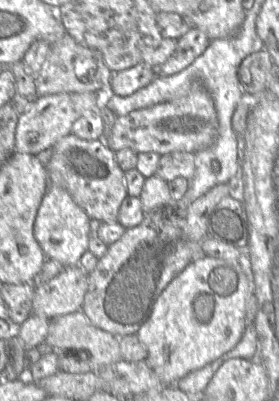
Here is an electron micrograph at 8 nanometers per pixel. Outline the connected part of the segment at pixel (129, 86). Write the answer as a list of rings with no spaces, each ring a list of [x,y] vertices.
[[[139,63],[128,69],[113,72],[110,78],[110,91],[126,97],[147,86],[156,76],[156,68],[149,64]]]

